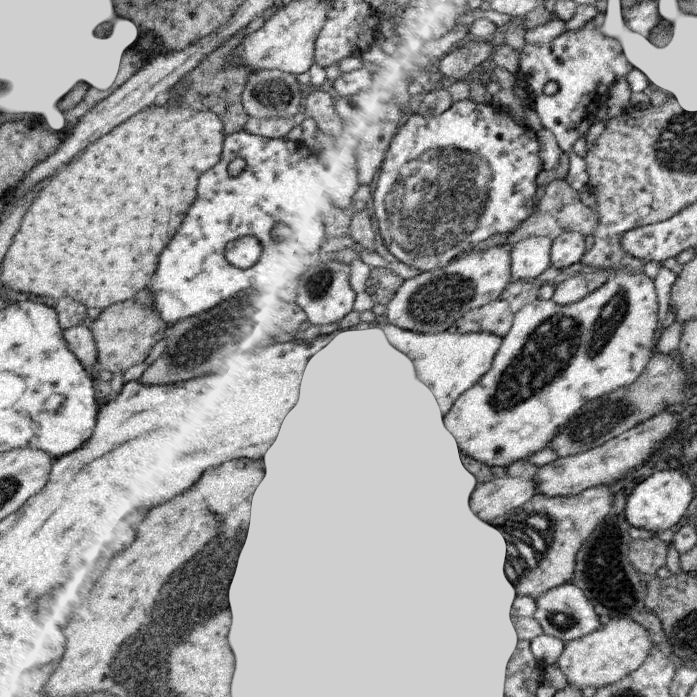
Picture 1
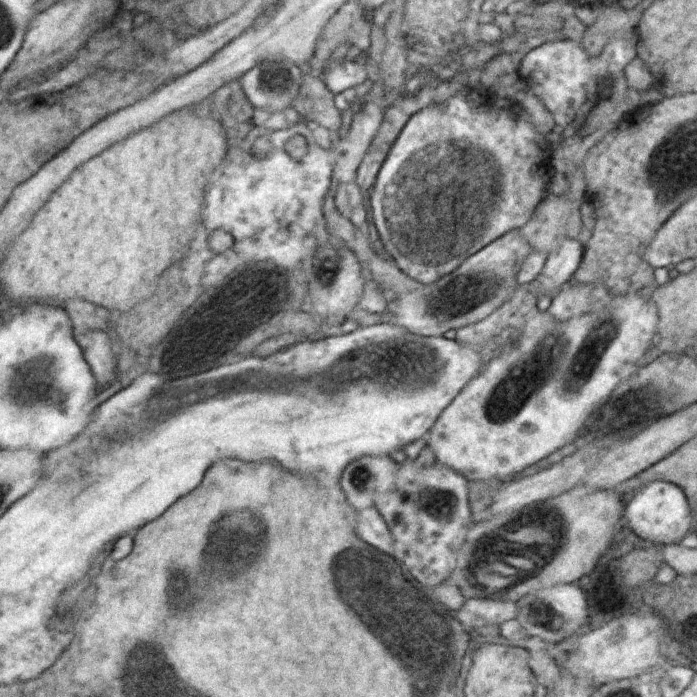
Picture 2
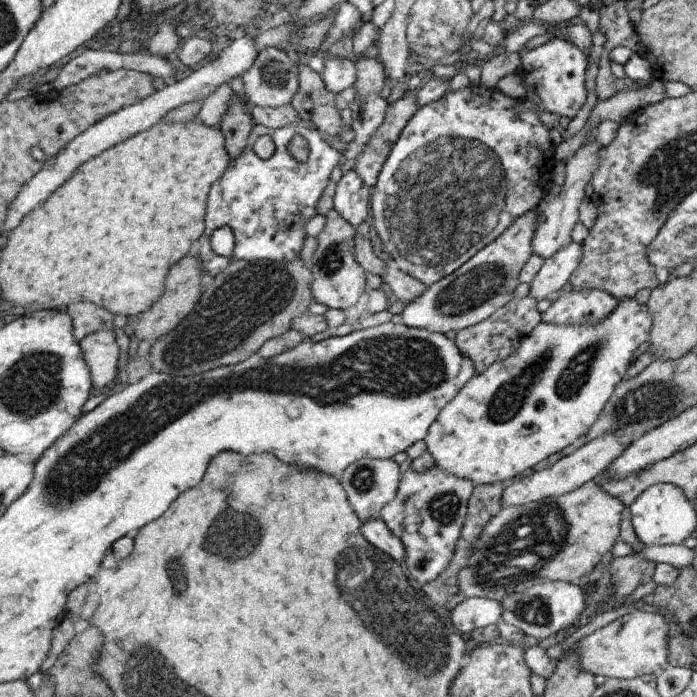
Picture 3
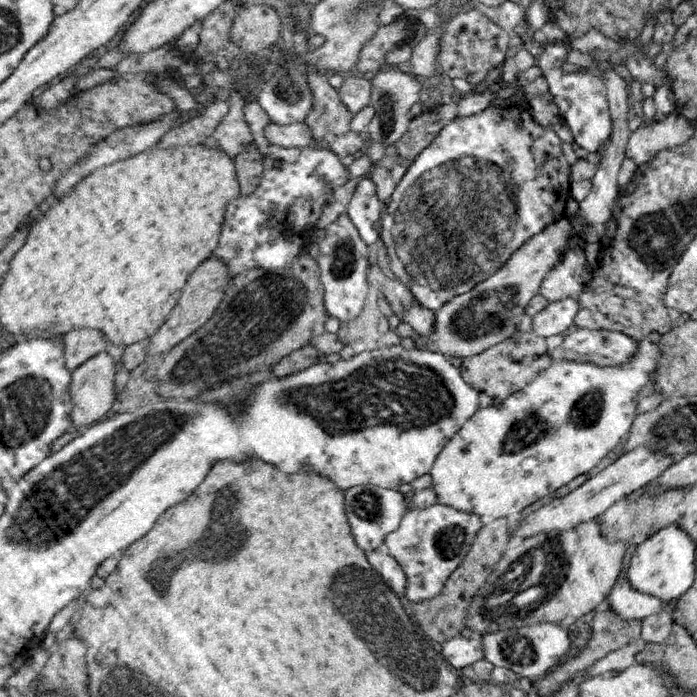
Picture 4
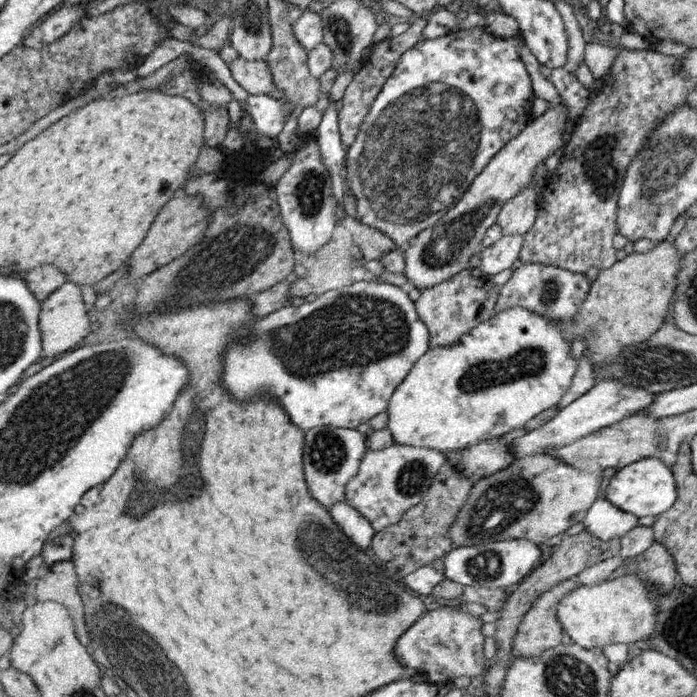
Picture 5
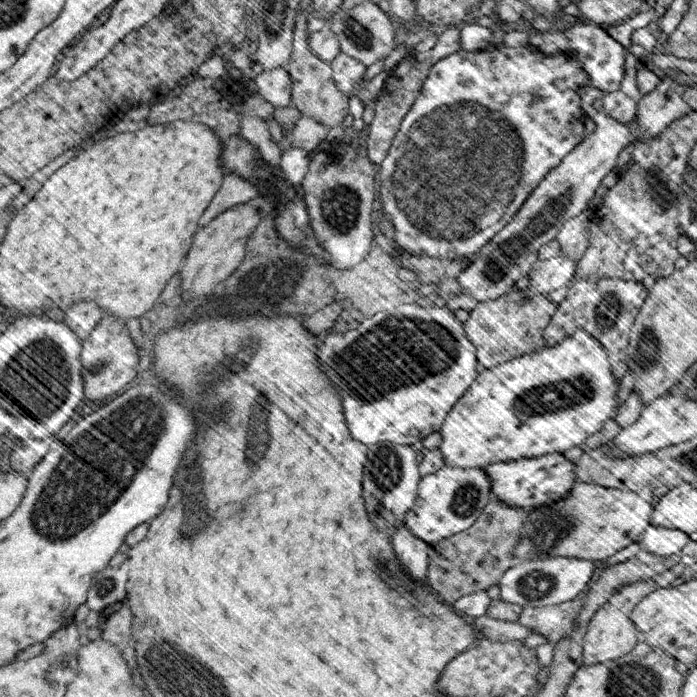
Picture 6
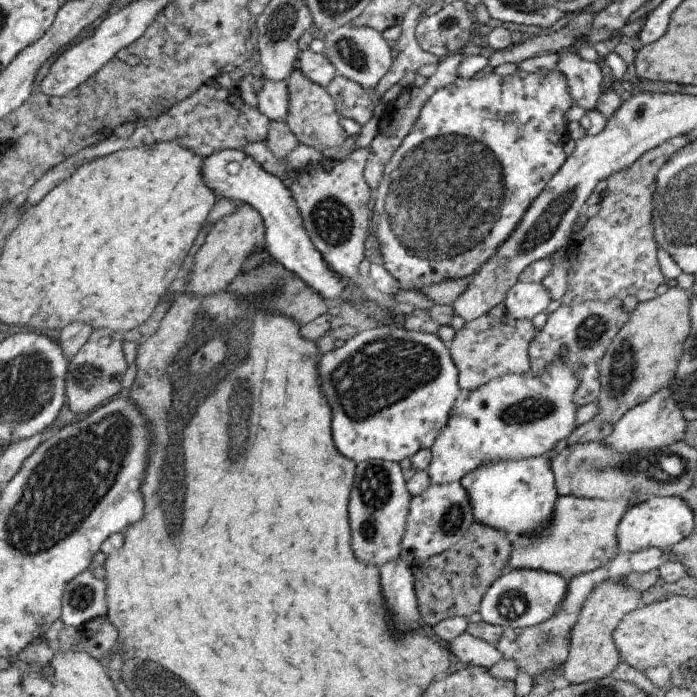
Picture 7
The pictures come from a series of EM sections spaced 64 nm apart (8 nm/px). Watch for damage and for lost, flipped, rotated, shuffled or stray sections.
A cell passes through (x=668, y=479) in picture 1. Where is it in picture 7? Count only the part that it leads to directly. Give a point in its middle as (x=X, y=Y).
(x=662, y=521)

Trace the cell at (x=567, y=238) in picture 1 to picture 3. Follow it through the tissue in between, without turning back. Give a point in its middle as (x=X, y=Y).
(x=556, y=275)

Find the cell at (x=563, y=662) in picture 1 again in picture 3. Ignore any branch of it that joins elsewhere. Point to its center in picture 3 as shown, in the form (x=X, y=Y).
(x=636, y=646)

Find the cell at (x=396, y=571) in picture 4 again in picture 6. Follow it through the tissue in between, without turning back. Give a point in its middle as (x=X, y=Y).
(x=412, y=551)

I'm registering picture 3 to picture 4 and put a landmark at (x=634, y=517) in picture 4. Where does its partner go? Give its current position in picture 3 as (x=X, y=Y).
(x=625, y=481)

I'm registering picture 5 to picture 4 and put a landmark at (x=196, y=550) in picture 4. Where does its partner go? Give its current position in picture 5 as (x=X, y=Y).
(x=169, y=495)

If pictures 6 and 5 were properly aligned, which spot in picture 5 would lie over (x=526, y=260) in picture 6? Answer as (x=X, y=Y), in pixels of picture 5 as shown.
(x=472, y=244)

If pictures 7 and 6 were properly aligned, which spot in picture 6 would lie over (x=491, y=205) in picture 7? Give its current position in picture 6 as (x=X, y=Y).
(x=506, y=179)

